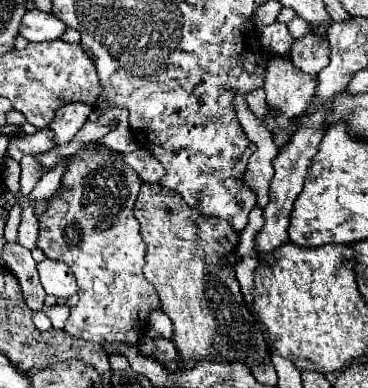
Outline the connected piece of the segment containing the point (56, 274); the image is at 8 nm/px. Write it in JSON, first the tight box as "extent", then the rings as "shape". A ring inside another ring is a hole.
{"extent":[38,260,76,300],"shape":[[[44,260],[38,264],[38,274],[48,296],[66,300],[76,294],[76,278],[64,262]]]}

